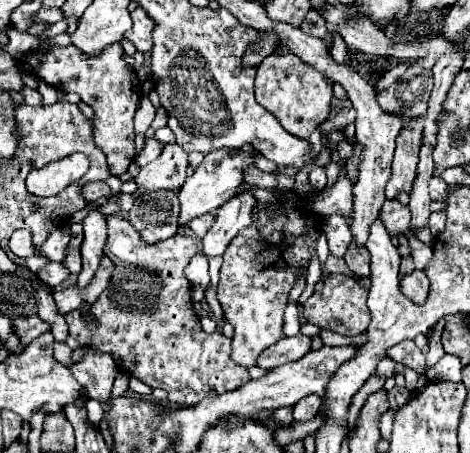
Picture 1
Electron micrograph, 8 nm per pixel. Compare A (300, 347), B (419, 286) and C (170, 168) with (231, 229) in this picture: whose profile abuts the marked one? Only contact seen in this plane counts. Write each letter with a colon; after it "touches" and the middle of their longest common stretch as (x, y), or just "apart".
A: apart
B: apart
C: apart

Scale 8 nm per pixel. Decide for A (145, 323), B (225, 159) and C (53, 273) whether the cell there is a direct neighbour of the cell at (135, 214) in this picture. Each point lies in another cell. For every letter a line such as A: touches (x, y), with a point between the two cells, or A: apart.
A: touches (146, 241)
B: touches (178, 210)
C: apart

